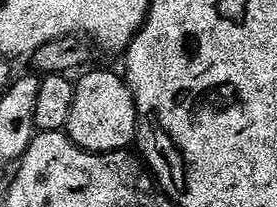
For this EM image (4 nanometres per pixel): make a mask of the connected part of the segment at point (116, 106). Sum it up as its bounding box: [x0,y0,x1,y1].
[66,71,139,152]

